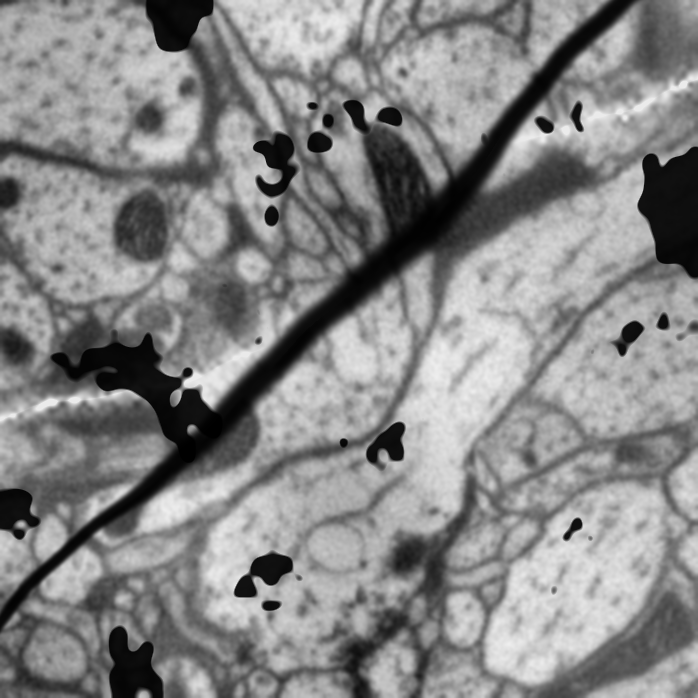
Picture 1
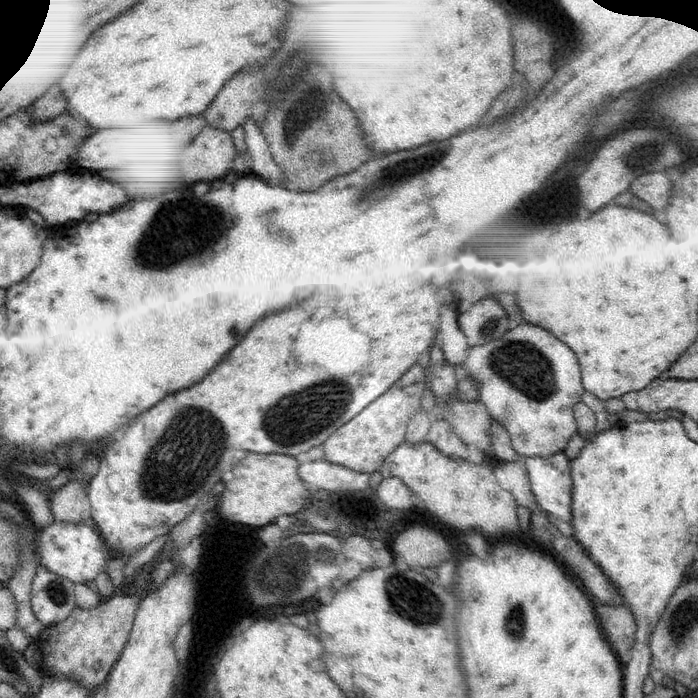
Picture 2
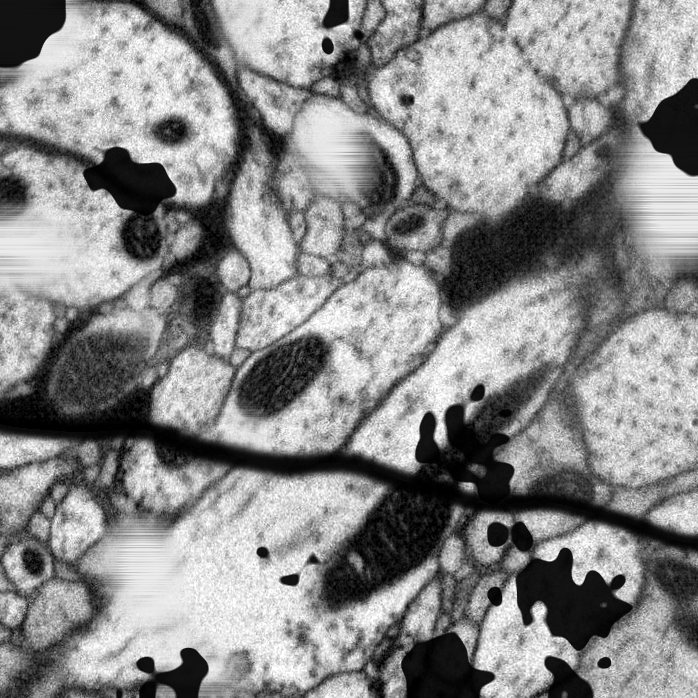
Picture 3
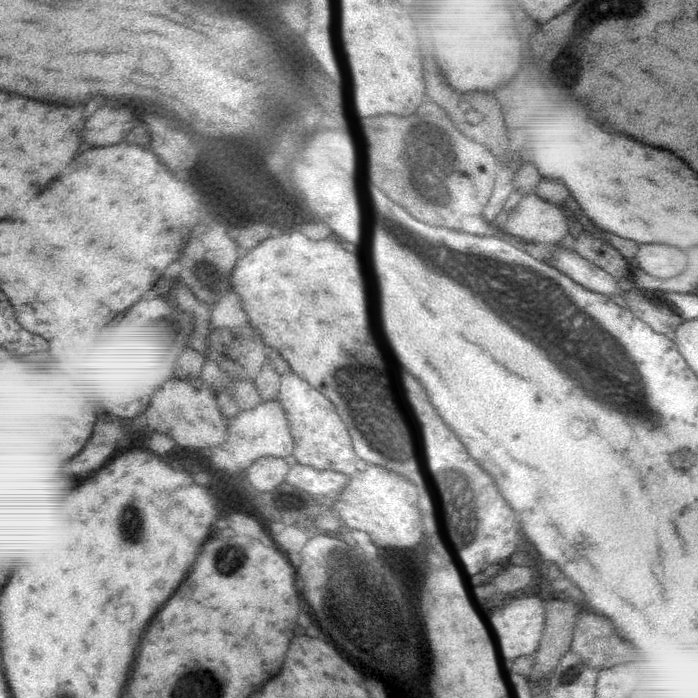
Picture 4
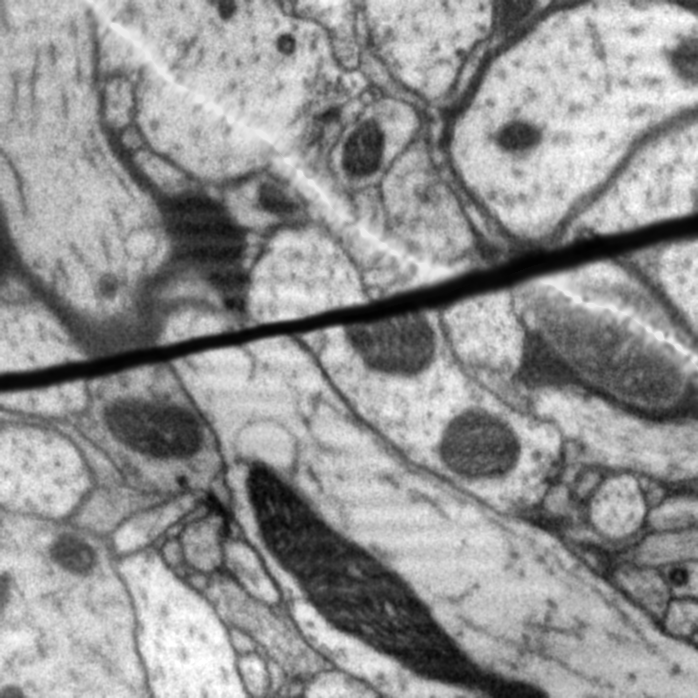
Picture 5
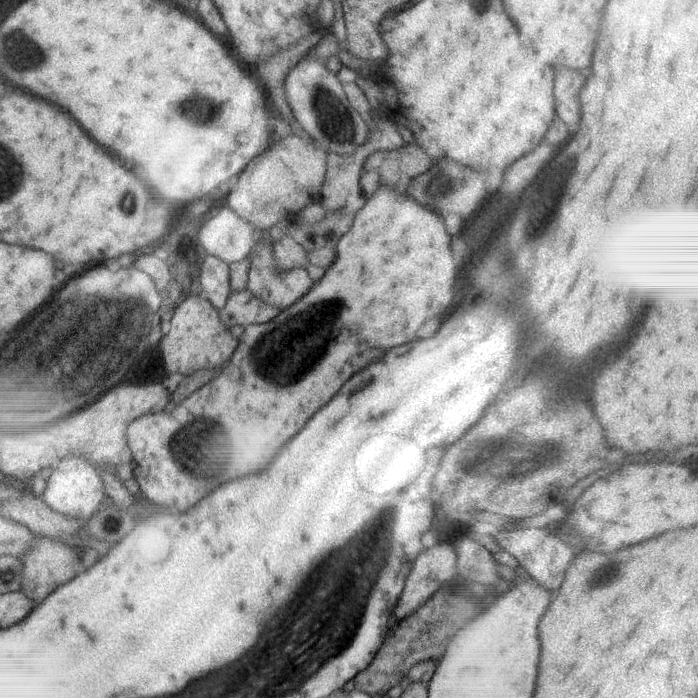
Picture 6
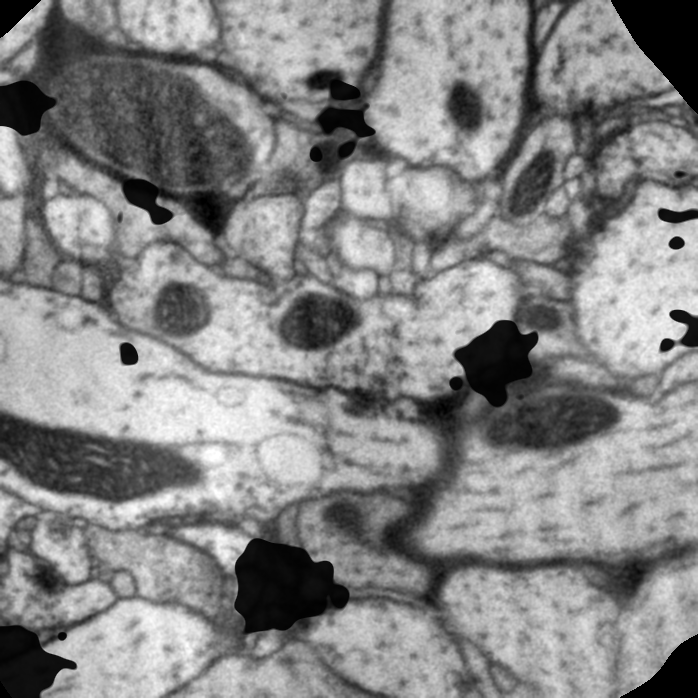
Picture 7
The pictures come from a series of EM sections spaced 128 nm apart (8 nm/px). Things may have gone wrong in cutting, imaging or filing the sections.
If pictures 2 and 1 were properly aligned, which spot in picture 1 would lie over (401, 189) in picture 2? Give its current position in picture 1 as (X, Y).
(510, 344)

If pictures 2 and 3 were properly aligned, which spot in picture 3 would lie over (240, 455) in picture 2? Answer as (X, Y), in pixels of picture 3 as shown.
(214, 431)

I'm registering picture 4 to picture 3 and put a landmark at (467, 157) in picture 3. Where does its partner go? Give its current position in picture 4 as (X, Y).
(142, 235)

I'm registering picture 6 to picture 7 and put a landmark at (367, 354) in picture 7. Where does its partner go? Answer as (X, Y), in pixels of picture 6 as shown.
(352, 333)

